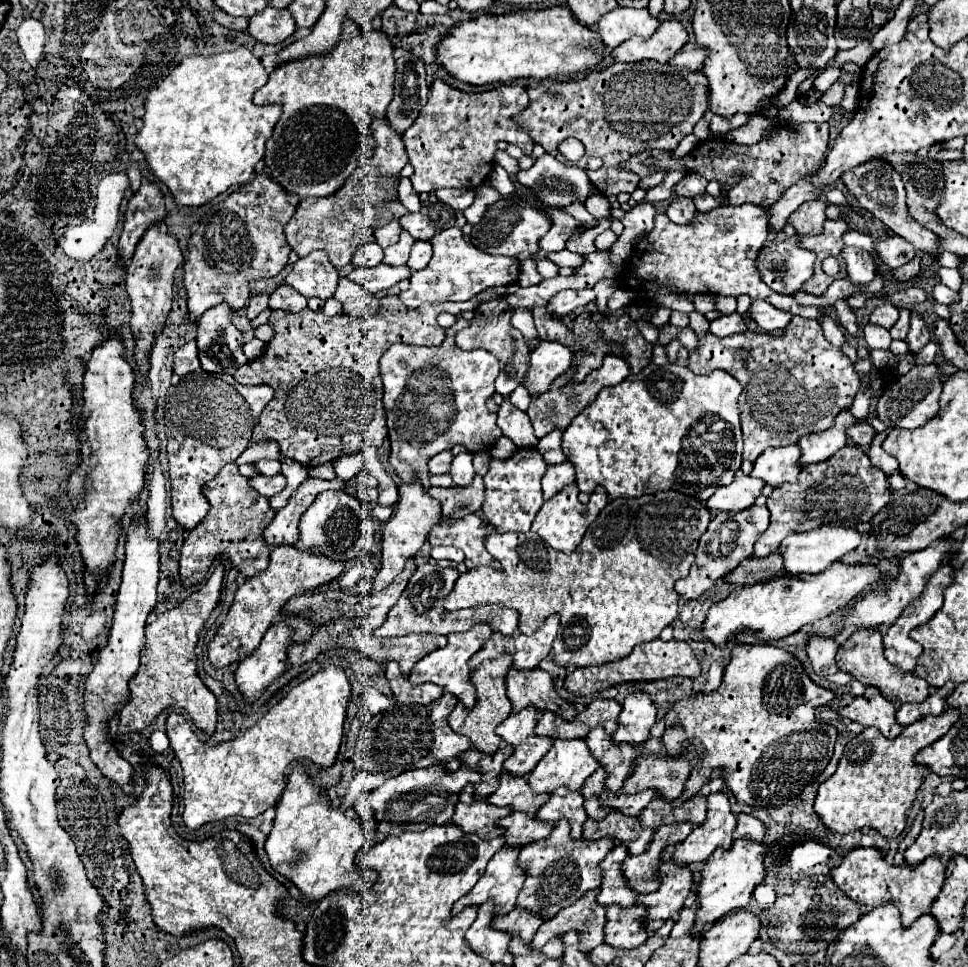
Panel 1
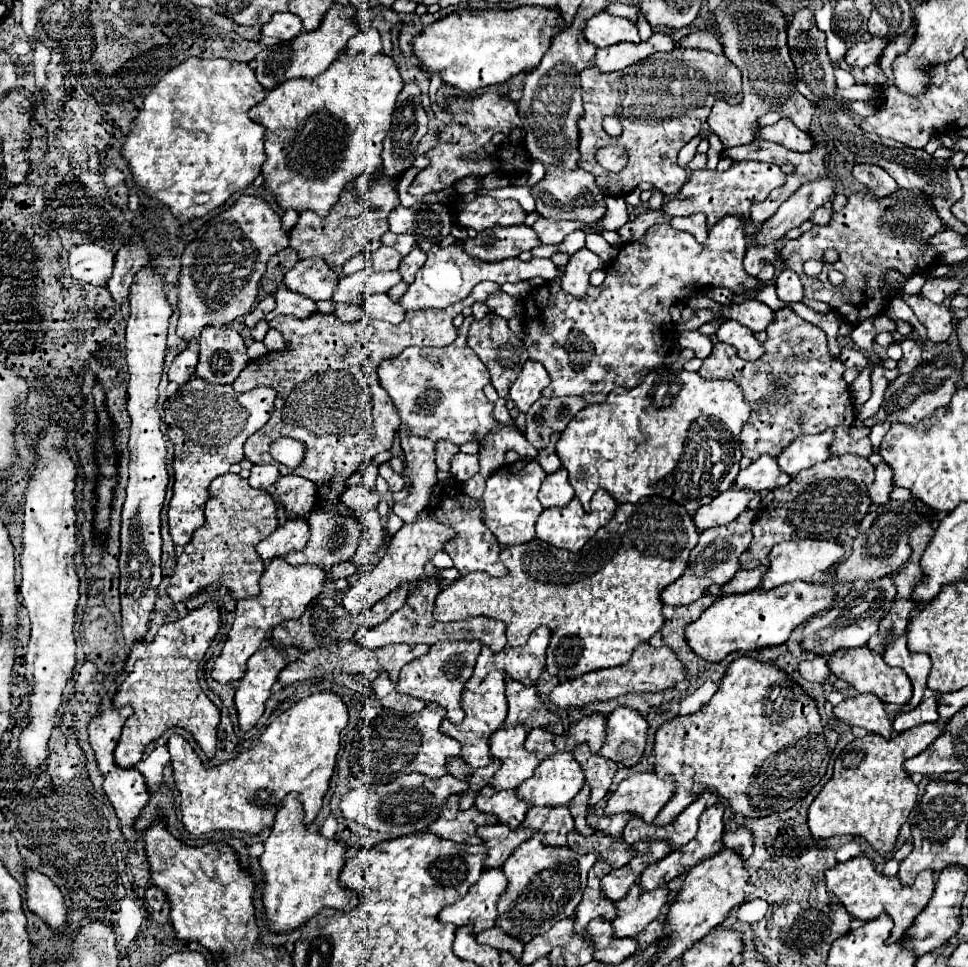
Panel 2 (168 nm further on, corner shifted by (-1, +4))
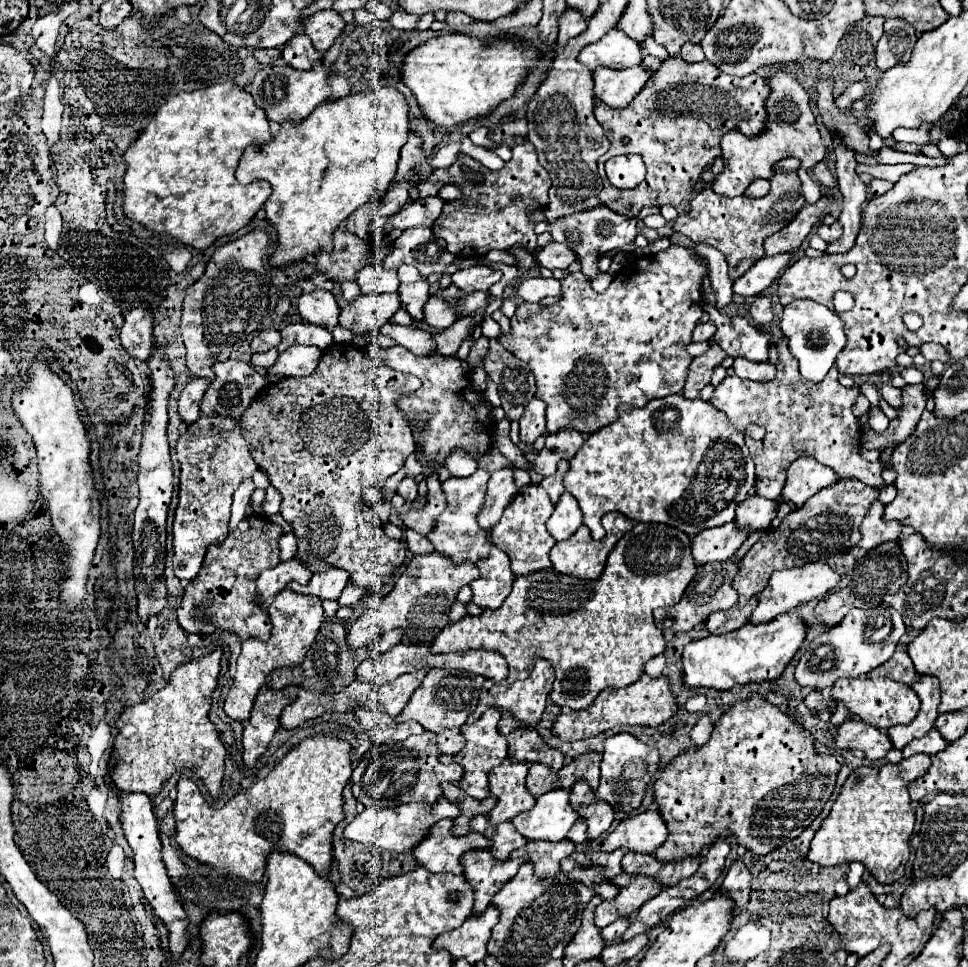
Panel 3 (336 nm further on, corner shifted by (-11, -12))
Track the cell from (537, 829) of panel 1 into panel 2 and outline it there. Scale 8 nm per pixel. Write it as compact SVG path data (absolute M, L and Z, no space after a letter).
M493 824L493 826L479 826L479 836L483 838L483 842L487 844L487 860L485 860L485 868L495 868L501 866L511 852L527 842L527 838L533 836L531 828L509 828L505 824Z

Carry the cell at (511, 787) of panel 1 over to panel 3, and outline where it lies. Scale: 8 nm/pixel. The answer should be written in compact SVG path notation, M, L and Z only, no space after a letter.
M475 816L469 826L473 832L483 834L493 842L491 854L497 860L505 860L513 850L523 848L527 844L527 840L513 828L511 822L501 822L493 826L487 822L487 816Z

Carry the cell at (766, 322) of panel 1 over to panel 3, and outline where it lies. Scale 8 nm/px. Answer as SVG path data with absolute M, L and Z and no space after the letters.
M707 308L711 322L717 326L713 340L731 356L747 358L751 362L767 362L771 334L747 322L741 316L725 316L717 308Z

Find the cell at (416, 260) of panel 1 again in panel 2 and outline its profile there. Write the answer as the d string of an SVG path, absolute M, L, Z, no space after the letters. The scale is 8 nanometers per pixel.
M413 246L413 250L403 258L403 262L399 266L399 272L405 282L411 284L411 280L415 278L415 272L425 264L425 258L427 258L427 254L419 246Z

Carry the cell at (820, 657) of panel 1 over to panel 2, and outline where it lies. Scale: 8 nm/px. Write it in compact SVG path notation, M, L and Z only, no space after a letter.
M815 656L813 660L805 660L799 664L799 672L809 682L829 682L833 684L837 676L827 666L827 656Z

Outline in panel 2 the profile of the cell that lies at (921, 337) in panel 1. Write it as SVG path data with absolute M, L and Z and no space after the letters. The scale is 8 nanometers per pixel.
M907 336L901 340L901 348L903 348L903 358L899 360L899 372L907 374L911 372L917 364L921 364L921 344L917 342L915 336Z

